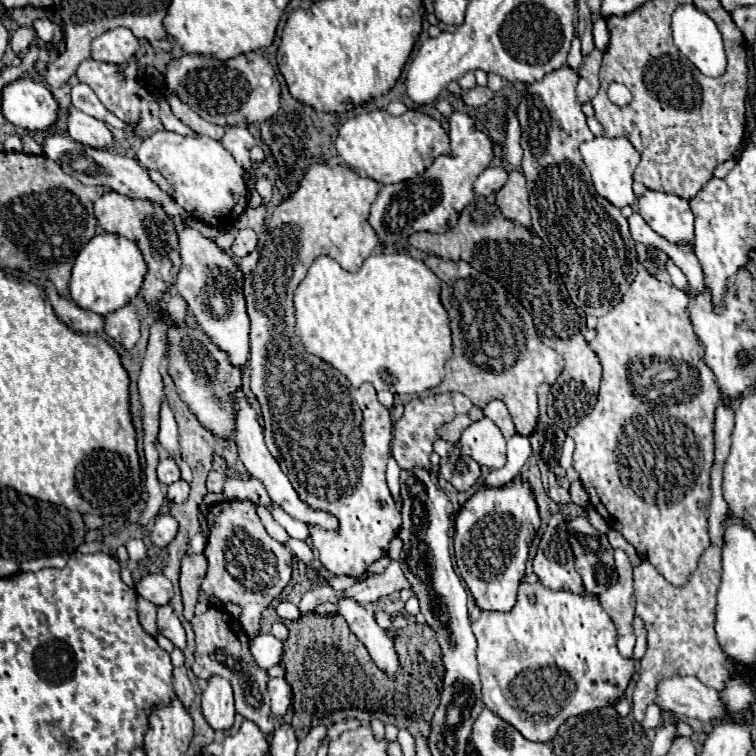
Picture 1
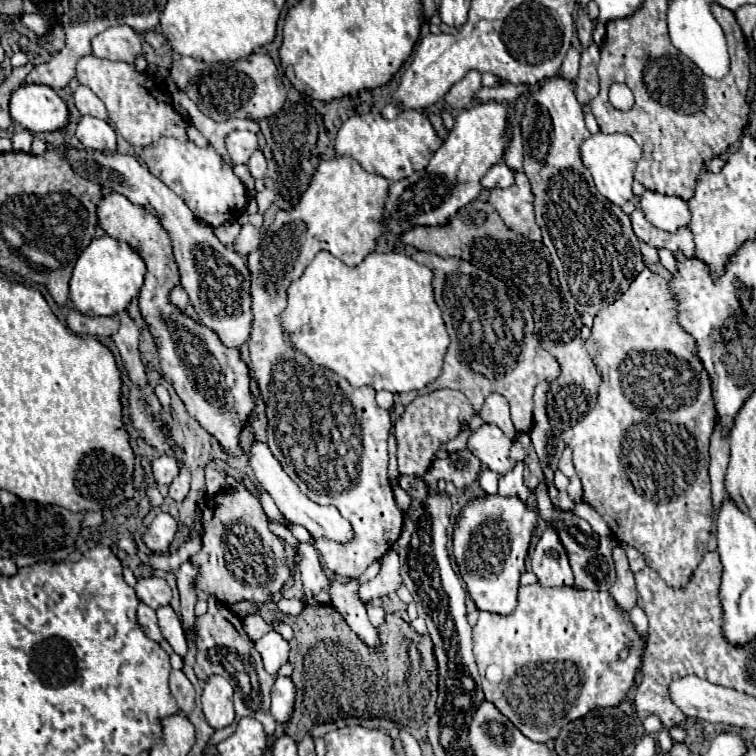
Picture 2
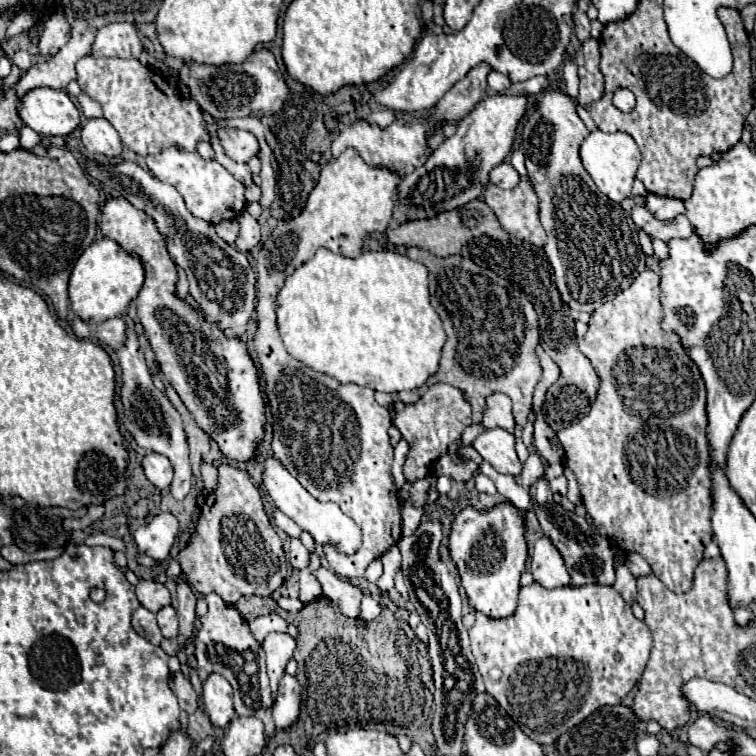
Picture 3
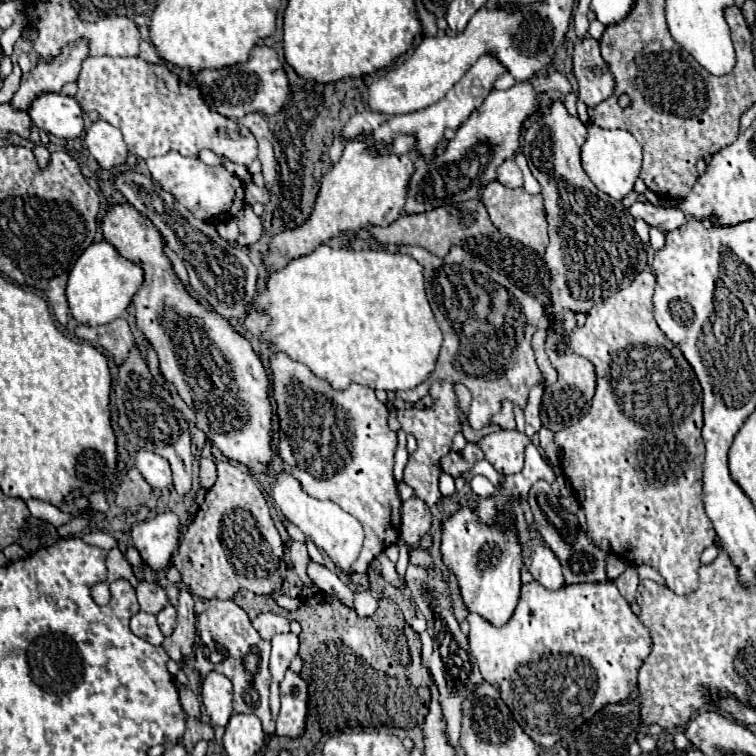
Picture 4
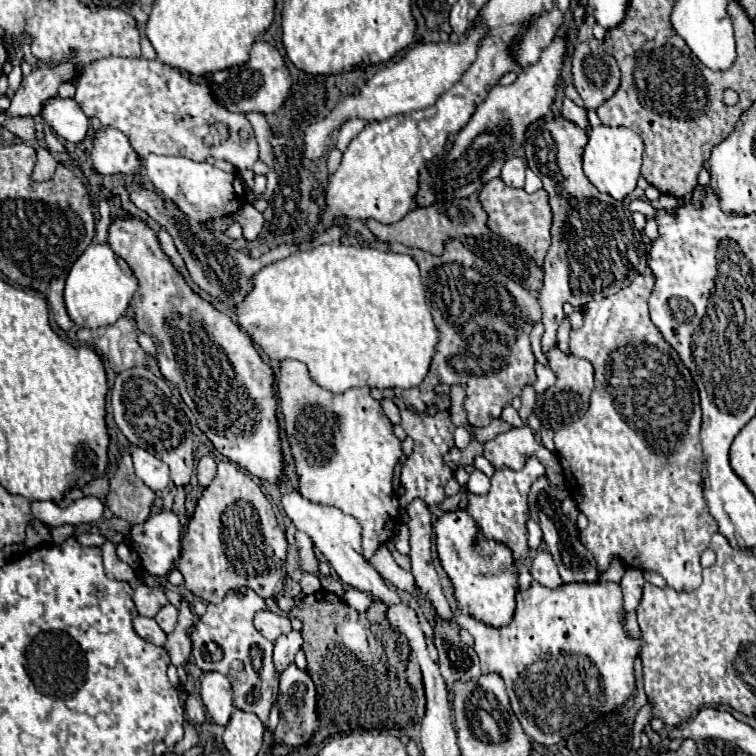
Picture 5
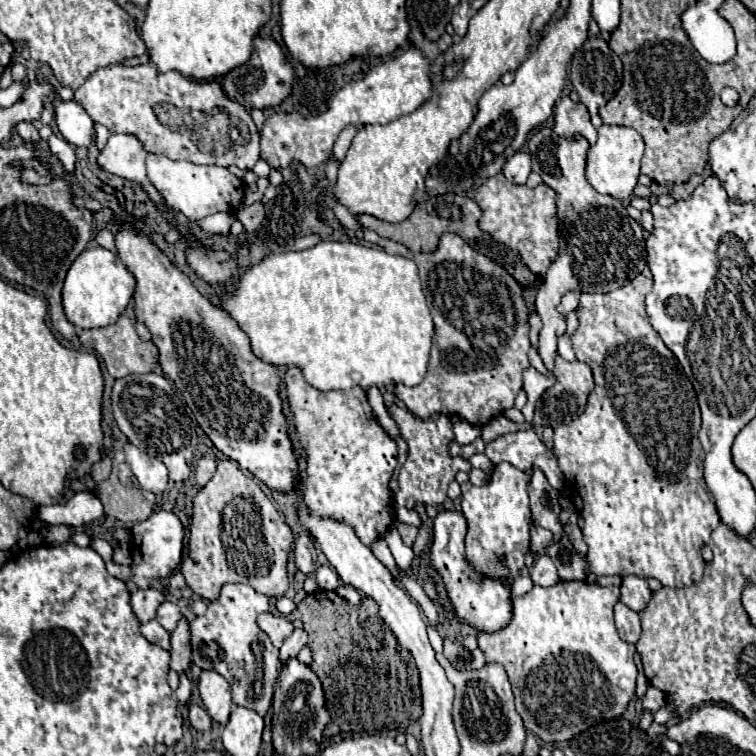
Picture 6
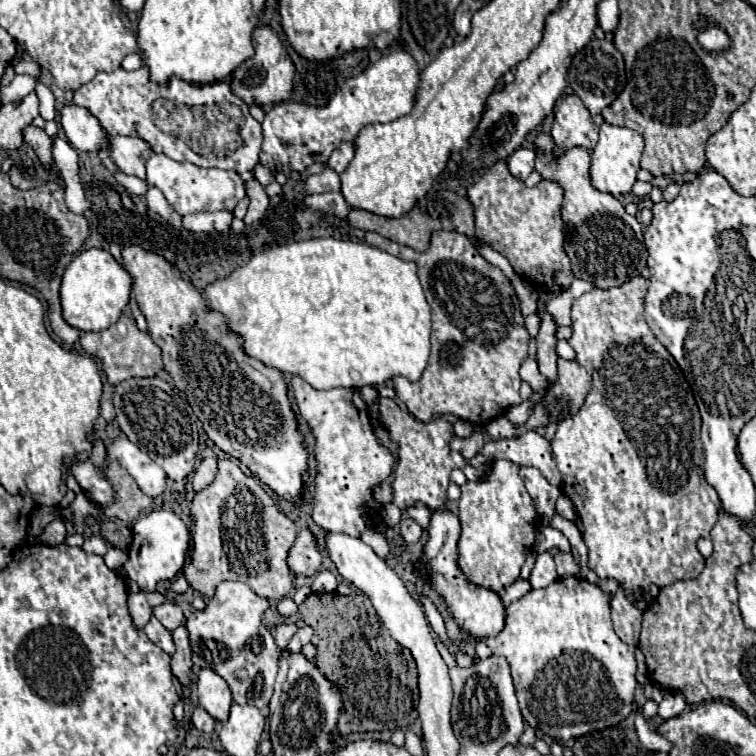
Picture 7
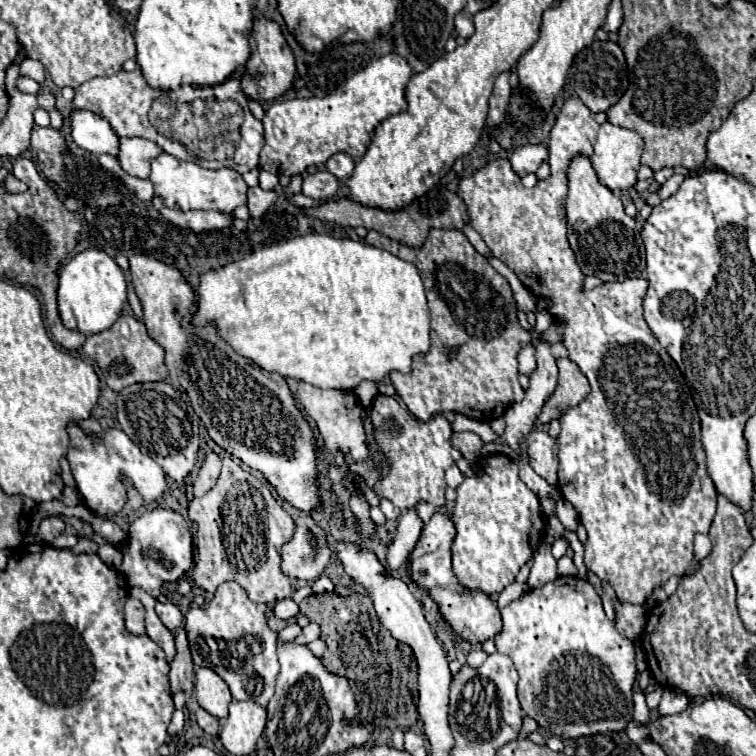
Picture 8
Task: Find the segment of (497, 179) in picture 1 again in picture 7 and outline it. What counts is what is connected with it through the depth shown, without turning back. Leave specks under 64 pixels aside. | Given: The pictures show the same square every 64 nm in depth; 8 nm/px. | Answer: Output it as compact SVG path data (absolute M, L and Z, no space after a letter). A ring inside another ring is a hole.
M518 148L514 154L506 158L510 174L518 180L526 180L530 172L534 170L534 160L536 160L536 150L532 148Z

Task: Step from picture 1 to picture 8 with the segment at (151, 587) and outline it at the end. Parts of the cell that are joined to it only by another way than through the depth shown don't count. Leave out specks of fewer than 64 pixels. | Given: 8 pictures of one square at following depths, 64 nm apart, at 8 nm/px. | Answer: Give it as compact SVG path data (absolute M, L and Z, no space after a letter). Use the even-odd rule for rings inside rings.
M128 596L126 604L124 604L124 620L126 620L126 628L136 634L142 636L144 632L144 606L140 600Z

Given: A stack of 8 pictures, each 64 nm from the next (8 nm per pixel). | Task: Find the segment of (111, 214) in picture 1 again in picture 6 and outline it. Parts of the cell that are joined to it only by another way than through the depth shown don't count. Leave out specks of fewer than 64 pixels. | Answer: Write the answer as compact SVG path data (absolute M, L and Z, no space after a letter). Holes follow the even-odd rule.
M122 230L116 234L116 248L120 260L136 278L136 318L150 330L152 342L160 350L164 374L182 392L200 428L220 452L268 484L268 488L292 492L298 476L298 456L294 454L282 412L276 366L252 354L250 340L238 324L204 298L150 238L134 230Z

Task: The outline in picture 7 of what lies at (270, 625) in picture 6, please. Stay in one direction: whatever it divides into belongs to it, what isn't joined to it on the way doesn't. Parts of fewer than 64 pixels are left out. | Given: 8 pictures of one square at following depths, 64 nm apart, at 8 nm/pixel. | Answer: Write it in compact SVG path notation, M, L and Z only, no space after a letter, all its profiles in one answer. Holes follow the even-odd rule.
M282 624L282 626L276 626L274 628L274 640L276 640L276 644L280 646L280 648L284 648L288 642L290 642L290 638L296 634L296 626L294 624Z

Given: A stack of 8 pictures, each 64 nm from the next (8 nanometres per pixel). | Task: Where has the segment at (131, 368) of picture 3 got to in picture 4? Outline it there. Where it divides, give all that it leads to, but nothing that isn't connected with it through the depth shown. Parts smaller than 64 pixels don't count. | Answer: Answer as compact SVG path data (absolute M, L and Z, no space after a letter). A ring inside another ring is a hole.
M134 348L128 360L120 366L120 372L116 378L114 400L118 408L118 424L128 436L128 440L144 450L152 450L160 454L162 458L166 458L172 468L176 492L182 496L188 494L190 482L192 482L192 464L194 464L188 422L184 420L180 410L176 410L170 392L152 378L138 348Z

